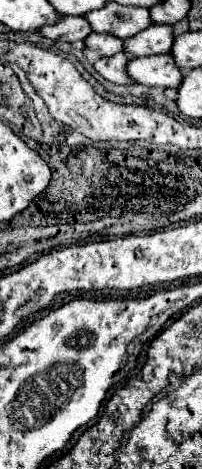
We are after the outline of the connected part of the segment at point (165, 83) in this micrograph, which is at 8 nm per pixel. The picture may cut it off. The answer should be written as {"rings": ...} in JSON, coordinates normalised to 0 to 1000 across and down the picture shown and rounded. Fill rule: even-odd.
{"rings":[[[851,115],[792,119],[713,119],[634,132],[634,158],[713,183],[802,183],[802,188],[881,188],[901,171],[901,154],[851,136]]]}

